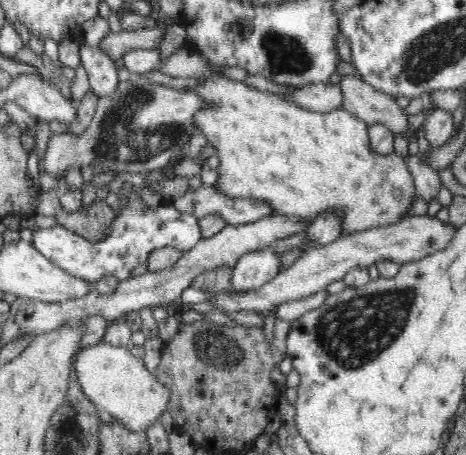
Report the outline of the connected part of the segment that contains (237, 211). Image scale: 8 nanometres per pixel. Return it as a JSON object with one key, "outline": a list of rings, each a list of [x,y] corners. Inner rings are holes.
{"outline":[[[204,184],[197,189],[188,189],[174,201],[174,206],[196,215],[198,219],[213,215],[221,217],[223,224],[234,226],[256,222],[260,218],[270,216],[273,211],[267,202],[229,198],[215,185]]]}

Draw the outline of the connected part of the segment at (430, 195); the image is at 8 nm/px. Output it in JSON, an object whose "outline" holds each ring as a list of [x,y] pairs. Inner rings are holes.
{"outline":[[[417,155],[404,157],[415,184],[415,194],[417,197],[424,198],[424,202],[432,202],[438,192],[440,192],[440,177],[438,173],[429,167],[425,159]]]}

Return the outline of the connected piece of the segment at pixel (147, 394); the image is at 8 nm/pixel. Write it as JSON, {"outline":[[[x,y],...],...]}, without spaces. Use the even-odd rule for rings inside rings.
{"outline":[[[106,340],[87,346],[76,356],[75,372],[86,398],[130,432],[146,432],[154,421],[160,420],[172,398],[169,387],[158,382],[155,374],[146,369],[144,361],[130,352],[130,347],[113,345]]]}

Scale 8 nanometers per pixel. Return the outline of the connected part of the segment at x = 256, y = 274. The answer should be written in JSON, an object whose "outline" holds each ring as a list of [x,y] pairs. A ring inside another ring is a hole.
{"outline":[[[270,247],[244,254],[232,268],[231,286],[227,292],[238,294],[258,290],[283,271],[280,257]]]}

